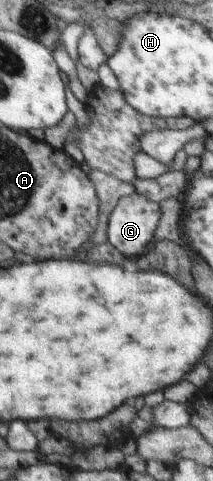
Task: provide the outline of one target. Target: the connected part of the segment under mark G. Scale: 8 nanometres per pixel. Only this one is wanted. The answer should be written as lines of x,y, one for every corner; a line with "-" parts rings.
137,192
131,196
120,198
108,218
108,241
126,257
134,256
139,258
149,248
160,216
159,203
151,202

